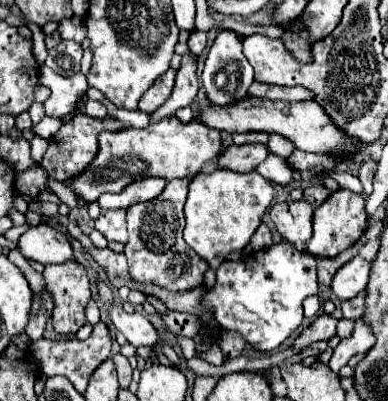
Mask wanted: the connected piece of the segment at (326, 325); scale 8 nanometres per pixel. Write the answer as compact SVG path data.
M323 313L305 331L301 331L301 335L295 341L295 347L307 347L307 345L311 345L315 341L331 339L335 335L335 327L337 327L337 319Z

